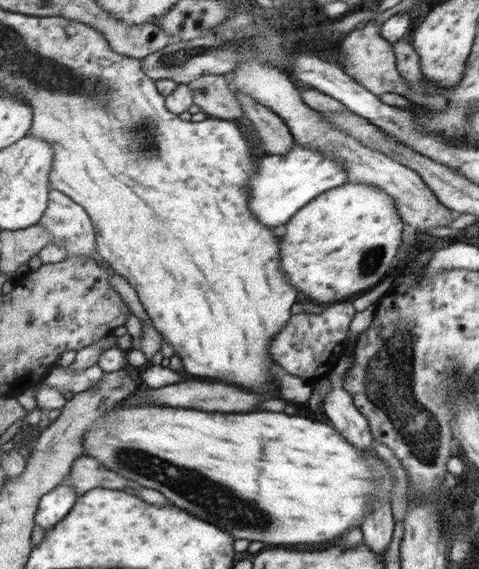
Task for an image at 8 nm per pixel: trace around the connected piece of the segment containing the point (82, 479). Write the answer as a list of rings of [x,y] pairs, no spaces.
[[[84,454],[73,464],[70,475],[62,484],[76,488],[77,494],[80,497],[94,488],[125,490],[125,486],[129,484],[129,478],[107,468],[96,458]]]

